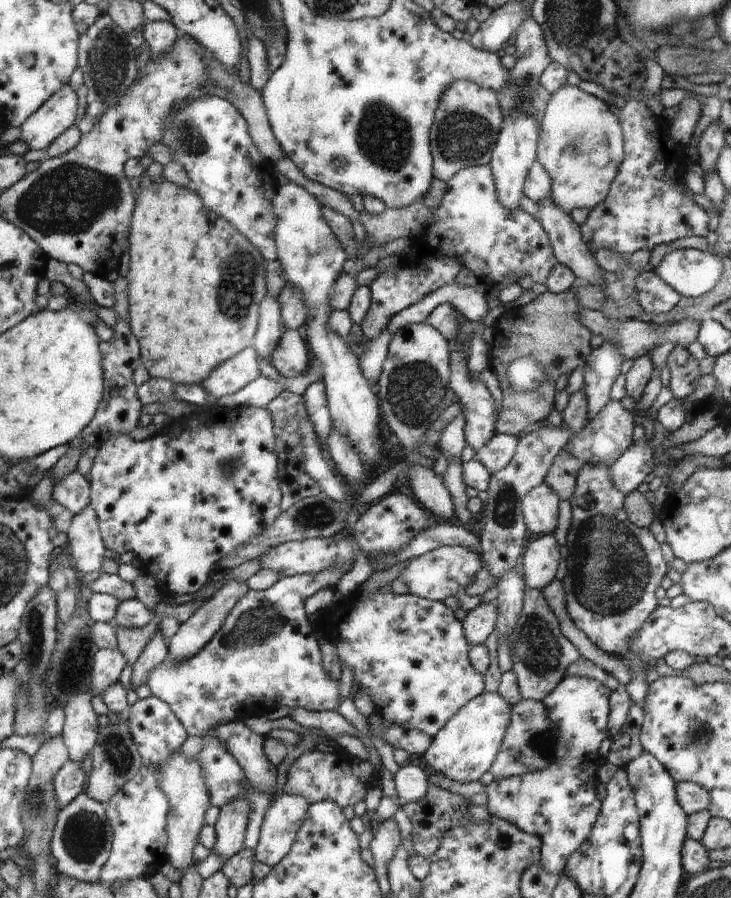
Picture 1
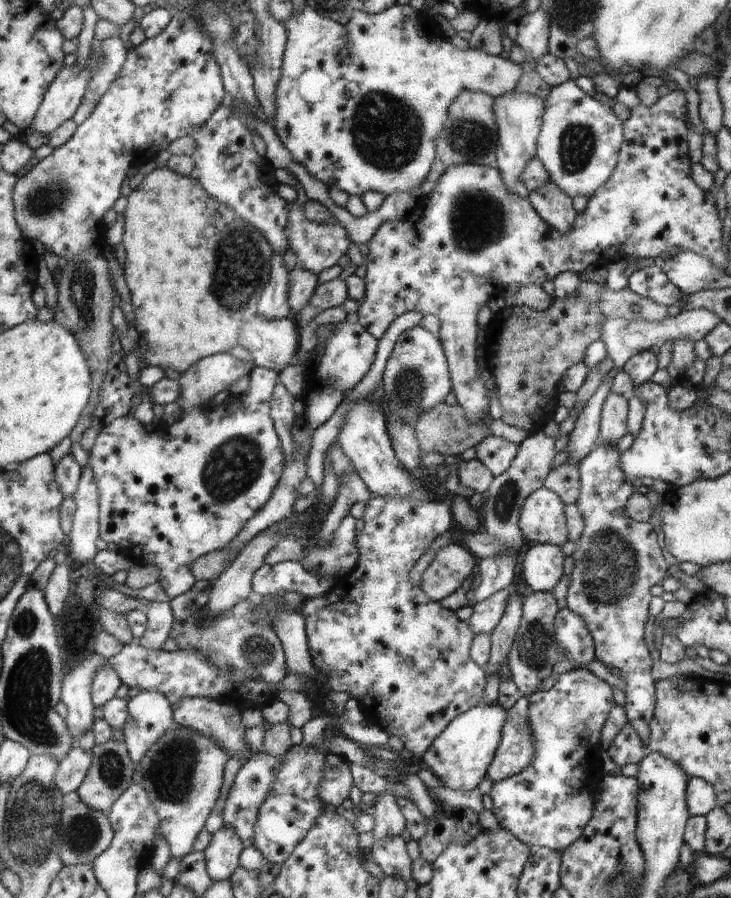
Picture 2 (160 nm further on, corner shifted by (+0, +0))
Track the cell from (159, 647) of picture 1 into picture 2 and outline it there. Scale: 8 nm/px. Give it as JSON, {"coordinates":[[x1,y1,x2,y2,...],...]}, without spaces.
{"coordinates":[[149,602,147,612,148,633,140,640,140,643,150,650,162,650,170,636,172,624,175,622,173,612,168,602]]}

